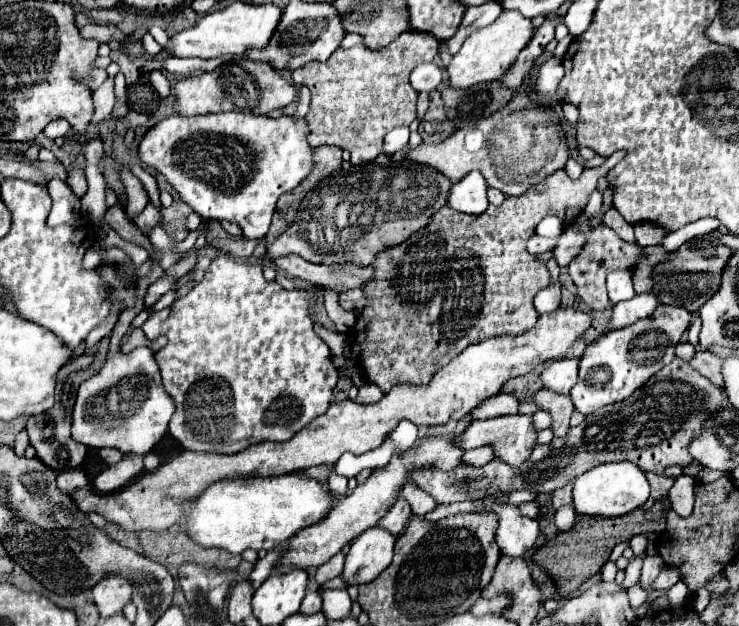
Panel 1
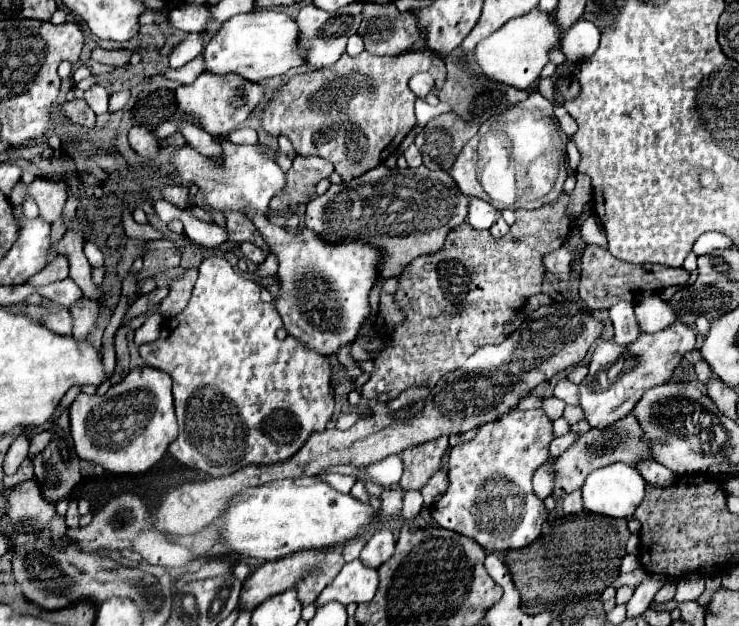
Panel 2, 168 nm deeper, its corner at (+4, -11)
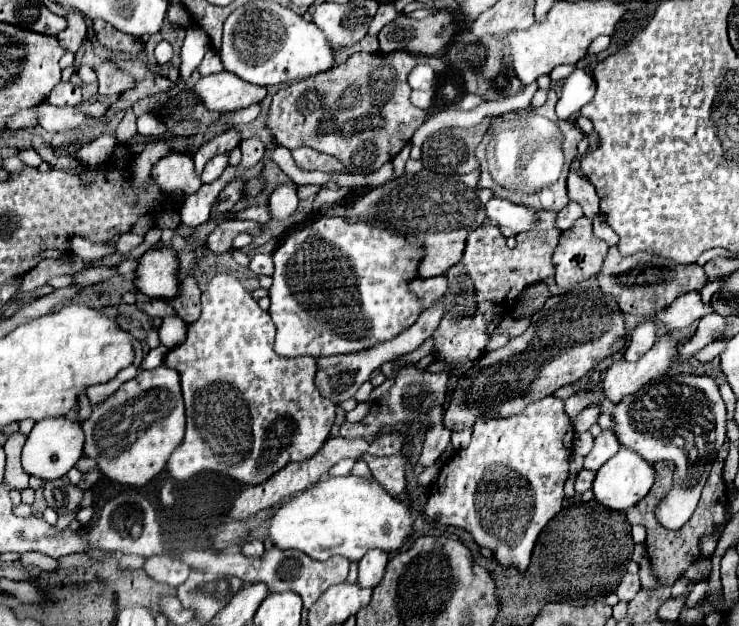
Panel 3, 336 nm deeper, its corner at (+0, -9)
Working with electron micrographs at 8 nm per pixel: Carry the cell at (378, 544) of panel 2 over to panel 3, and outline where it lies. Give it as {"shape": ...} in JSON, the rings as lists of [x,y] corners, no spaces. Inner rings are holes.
{"shape":[[[381,549],[367,551],[367,555],[359,561],[357,585],[361,585],[363,589],[373,589],[377,583],[381,583],[387,561],[389,561],[389,555],[385,551]]]}

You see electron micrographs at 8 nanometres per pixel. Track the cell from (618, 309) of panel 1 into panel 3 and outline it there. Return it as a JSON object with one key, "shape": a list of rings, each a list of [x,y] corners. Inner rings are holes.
{"shape":[[[685,293],[679,299],[675,299],[667,309],[659,311],[655,317],[661,319],[671,331],[683,331],[693,327],[695,321],[701,317],[715,313],[711,305],[705,305],[699,293]]]}

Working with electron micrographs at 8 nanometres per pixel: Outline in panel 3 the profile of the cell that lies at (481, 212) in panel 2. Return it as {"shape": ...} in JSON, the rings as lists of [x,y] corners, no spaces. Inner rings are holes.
{"shape":[[[495,197],[487,203],[487,217],[491,219],[491,223],[499,225],[499,227],[509,227],[515,233],[533,229],[537,223],[537,211],[525,205],[515,205],[507,199]]]}

